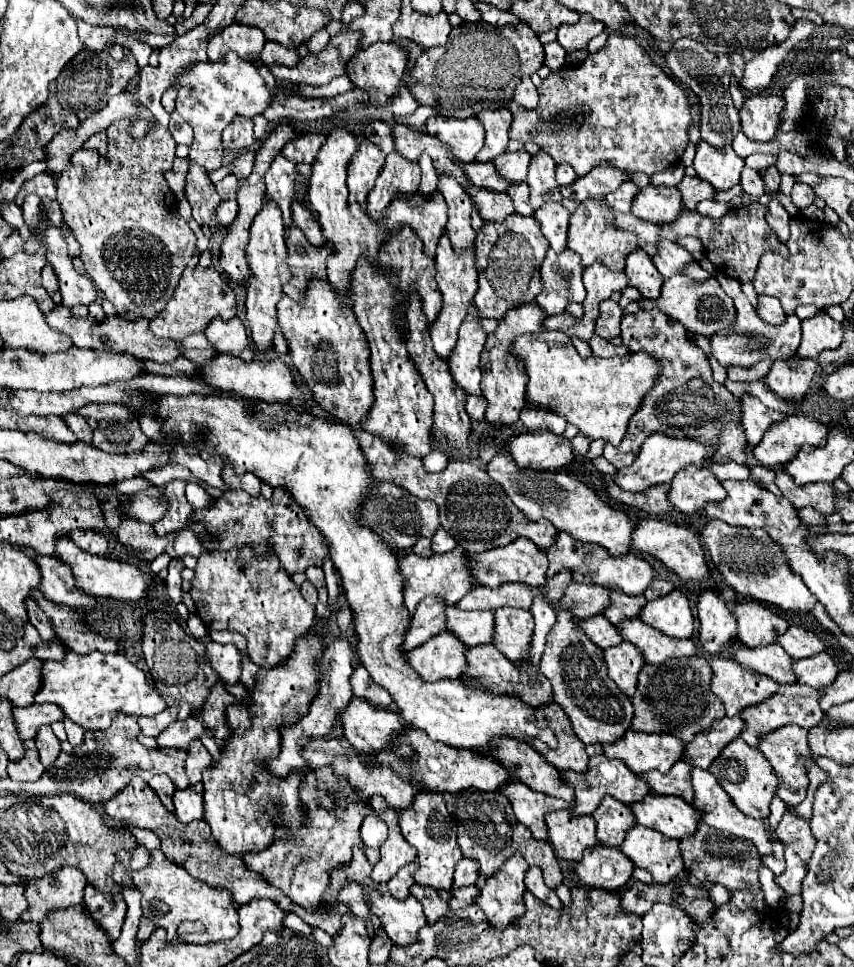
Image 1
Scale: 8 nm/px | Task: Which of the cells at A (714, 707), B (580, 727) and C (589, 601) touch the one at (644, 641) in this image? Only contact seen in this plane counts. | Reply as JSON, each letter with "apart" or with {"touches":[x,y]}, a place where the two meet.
{"A":{"touches":[671,657]},"B":"apart","C":"apart"}

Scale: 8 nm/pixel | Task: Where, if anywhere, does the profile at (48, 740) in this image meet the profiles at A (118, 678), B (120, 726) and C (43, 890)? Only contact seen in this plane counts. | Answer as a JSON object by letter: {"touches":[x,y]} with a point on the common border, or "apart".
{"A":"apart","B":{"touches":[54,760]},"C":"apart"}

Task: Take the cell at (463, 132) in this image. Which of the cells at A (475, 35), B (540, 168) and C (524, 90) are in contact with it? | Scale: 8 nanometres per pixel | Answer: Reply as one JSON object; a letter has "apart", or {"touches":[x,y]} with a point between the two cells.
{"A":{"touches":[457,117]},"B":"apart","C":"apart"}

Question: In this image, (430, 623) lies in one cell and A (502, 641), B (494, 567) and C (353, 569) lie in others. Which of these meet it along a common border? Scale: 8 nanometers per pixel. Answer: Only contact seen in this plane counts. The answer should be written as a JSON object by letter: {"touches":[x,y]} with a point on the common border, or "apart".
{"A":"apart","B":"apart","C":{"touches":[404,635]}}

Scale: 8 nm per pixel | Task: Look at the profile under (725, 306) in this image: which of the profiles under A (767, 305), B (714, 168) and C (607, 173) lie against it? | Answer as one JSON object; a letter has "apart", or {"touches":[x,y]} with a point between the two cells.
{"A":"apart","B":"apart","C":"apart"}

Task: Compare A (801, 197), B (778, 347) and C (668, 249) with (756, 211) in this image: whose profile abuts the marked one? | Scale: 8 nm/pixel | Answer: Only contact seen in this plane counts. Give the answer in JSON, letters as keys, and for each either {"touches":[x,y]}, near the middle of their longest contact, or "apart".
{"A":"apart","B":{"touches":[730,276]},"C":{"touches":[669,240]}}

